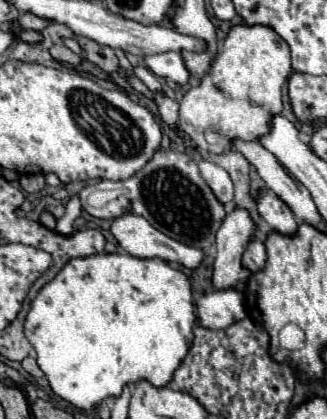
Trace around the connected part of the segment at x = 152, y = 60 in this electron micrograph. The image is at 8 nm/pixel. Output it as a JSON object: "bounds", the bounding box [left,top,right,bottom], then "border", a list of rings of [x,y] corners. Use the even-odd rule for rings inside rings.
{"bounds":[144,51,190,85],"border":[[[168,51],[168,53],[158,53],[158,55],[150,55],[150,57],[144,57],[146,65],[158,75],[158,77],[164,77],[164,79],[170,79],[178,85],[186,85],[190,81],[190,71],[186,69],[184,65],[184,59],[180,53],[174,53],[174,51]]]}

